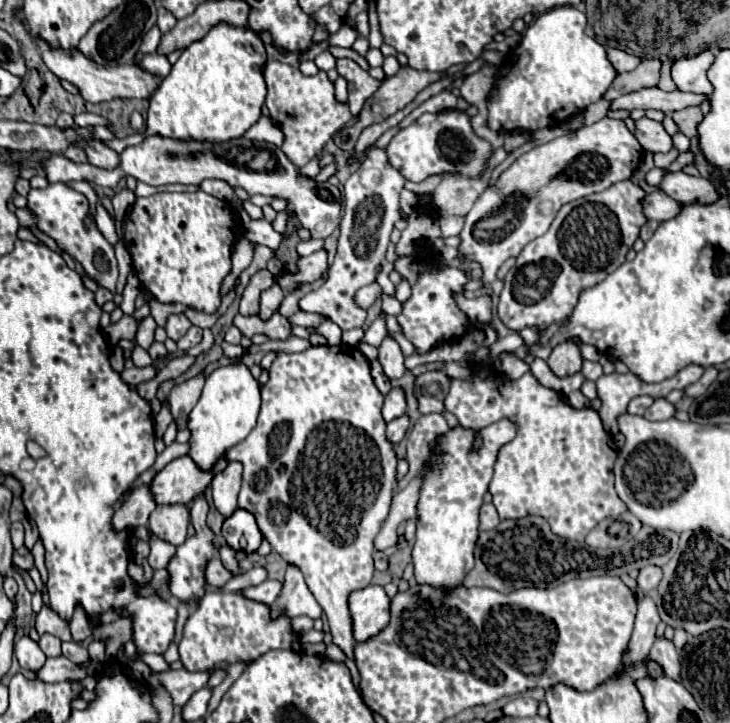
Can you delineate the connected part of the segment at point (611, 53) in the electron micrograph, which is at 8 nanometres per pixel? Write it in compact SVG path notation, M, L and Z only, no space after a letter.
M607 48L607 58L611 60L613 68L617 72L629 72L629 70L635 70L637 64L641 62L637 56L631 56L623 50L615 50L615 48Z

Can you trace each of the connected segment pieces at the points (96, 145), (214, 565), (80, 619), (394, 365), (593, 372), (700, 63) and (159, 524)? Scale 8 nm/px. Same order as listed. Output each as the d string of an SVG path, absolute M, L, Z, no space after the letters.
M77 140L73 142L73 146L79 146L85 150L87 154L87 160L89 164L97 166L97 168L105 168L105 170L111 170L117 166L119 162L119 156L115 150L111 150L105 142L101 140Z
M215 556L215 558L207 564L205 578L207 578L207 584L221 588L227 580L231 580L231 578L233 578L233 574L231 574L231 572L227 572L227 568L221 564L219 556Z
M77 608L75 614L73 614L73 620L71 620L71 634L73 634L73 640L75 640L75 642L81 642L81 640L85 640L87 636L91 636L89 618L85 616L85 612L83 612L81 608Z
M387 334L387 336L383 338L381 346L379 346L379 362L381 362L383 372L387 374L389 380L399 378L399 376L403 376L403 372L405 372L403 352L401 352L397 340L395 340L391 334Z
M585 360L581 372L583 372L583 376L585 376L587 380L597 380L597 378L603 374L603 368L601 368L599 362L589 362L589 360Z
M707 50L699 56L693 58L683 58L673 64L671 76L673 82L681 92L695 92L709 96L713 92L713 86L707 80L707 70L709 70L709 60L713 60L713 52Z
M183 504L157 506L149 516L149 528L169 544L183 544L189 526L189 510Z

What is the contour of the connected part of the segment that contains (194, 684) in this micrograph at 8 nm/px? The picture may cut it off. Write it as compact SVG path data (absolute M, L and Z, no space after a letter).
M185 668L167 670L167 672L153 672L147 678L147 684L153 690L157 690L159 686L165 688L173 698L173 704L183 706L191 698L193 692L201 690L207 684L209 674L211 672L187 672Z

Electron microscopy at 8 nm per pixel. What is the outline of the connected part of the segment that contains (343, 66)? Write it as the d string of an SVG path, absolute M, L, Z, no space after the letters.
M349 58L337 60L337 72L349 82L349 108L353 116L359 116L367 98L379 90L381 80L371 78L369 72L365 72L357 62Z

